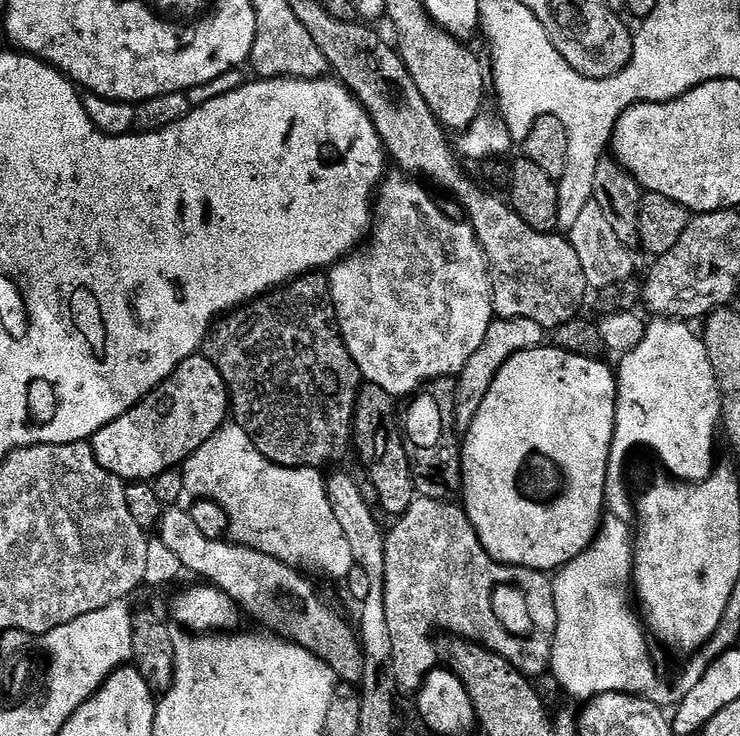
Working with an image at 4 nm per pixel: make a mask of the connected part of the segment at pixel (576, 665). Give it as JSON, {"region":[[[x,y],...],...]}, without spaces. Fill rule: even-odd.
{"region":[[[605,515],[591,546],[555,573],[552,593],[558,622],[552,643],[550,672],[579,702],[611,692],[625,692],[661,706],[676,706],[684,693],[698,686],[701,669],[686,669],[684,676],[678,677],[673,684],[667,684],[660,677],[648,653],[649,637],[645,625],[634,610],[632,613],[626,600],[624,587],[627,584],[629,587],[636,559],[634,530],[629,526],[628,520]]]}

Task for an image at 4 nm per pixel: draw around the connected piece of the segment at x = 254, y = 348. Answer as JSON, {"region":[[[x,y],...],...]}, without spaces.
{"region":[[[317,270],[308,272],[305,276],[297,276],[289,284],[283,284],[281,288],[273,288],[271,292],[265,292],[263,296],[258,296],[255,300],[219,317],[208,329],[208,335],[204,337],[202,355],[210,362],[214,362],[218,374],[222,374],[222,382],[228,387],[231,419],[238,426],[242,426],[242,430],[246,430],[246,434],[250,434],[250,442],[254,442],[256,449],[270,462],[281,464],[284,468],[323,469],[324,464],[338,459],[347,448],[349,451],[352,444],[352,419],[362,377],[340,333],[340,327],[336,321],[336,311],[332,305],[328,278],[323,271]]]}

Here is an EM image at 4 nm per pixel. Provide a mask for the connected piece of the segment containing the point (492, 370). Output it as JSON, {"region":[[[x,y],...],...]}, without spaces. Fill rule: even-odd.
{"region":[[[519,316],[505,320],[493,319],[490,330],[486,330],[486,338],[482,338],[482,346],[478,346],[478,350],[474,350],[470,362],[466,362],[466,366],[462,366],[462,370],[455,377],[455,427],[466,430],[472,425],[478,414],[478,406],[482,406],[482,398],[486,398],[486,390],[490,390],[490,382],[494,382],[498,370],[502,370],[502,366],[506,366],[506,362],[514,354],[518,354],[522,350],[541,347],[545,343],[544,336],[546,336],[545,328],[538,326],[538,322],[530,322],[530,318]]]}

